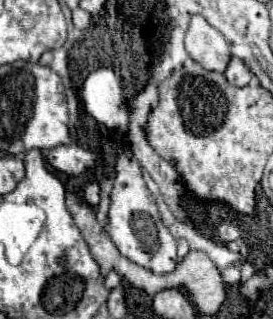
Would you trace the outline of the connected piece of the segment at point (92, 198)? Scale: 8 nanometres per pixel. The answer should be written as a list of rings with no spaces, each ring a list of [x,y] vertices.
[[[90,183],[90,185],[84,189],[84,201],[86,201],[90,207],[98,207],[98,203],[100,203],[100,185],[98,185],[98,183]]]

